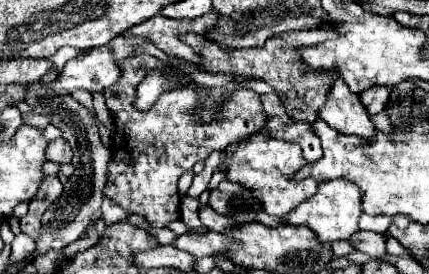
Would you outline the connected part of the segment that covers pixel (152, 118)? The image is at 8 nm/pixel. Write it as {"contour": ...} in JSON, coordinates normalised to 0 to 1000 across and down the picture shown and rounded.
{"contour":[[[347,197],[296,212],[282,226],[282,292],[240,328],[249,394],[268,438],[245,715],[268,730],[296,774],[324,781],[357,825],[380,832],[417,803],[417,642],[445,620],[459,591],[473,591],[487,555],[524,547],[538,518],[604,482],[618,460],[618,401],[608,387],[608,350],[566,321],[534,350],[534,372],[520,380],[520,416],[497,431],[497,445],[473,445],[445,423],[450,394],[464,380],[464,350],[450,328],[427,321],[413,336],[385,336],[343,409],[324,409],[310,394],[315,314],[347,255],[371,241],[375,226]]]}

